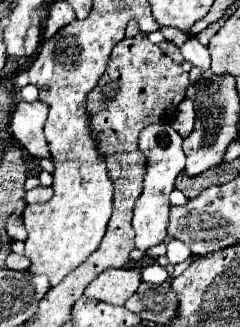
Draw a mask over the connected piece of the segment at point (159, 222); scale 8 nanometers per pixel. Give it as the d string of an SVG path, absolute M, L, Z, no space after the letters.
M153 123L147 125L139 133L139 151L145 157L145 175L143 175L143 191L135 203L133 213L133 229L135 229L135 247L145 251L153 245L159 245L167 237L167 221L169 221L169 193L173 191L175 177L185 167L185 153L181 149L181 135L169 123Z

